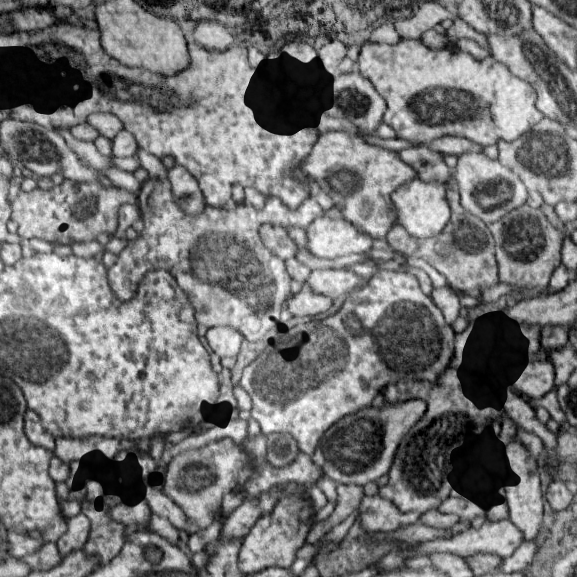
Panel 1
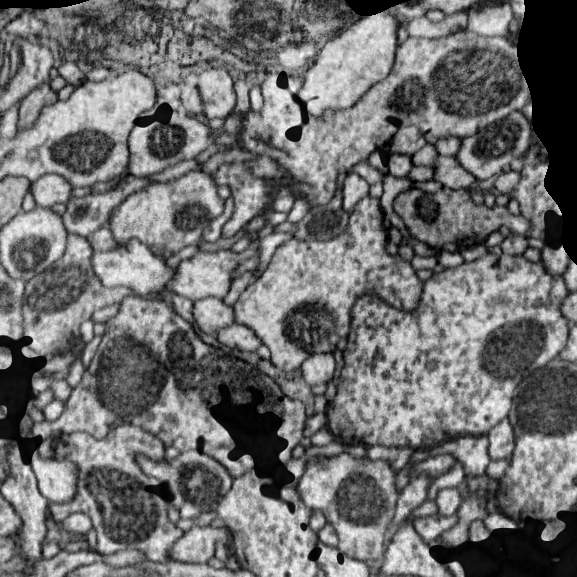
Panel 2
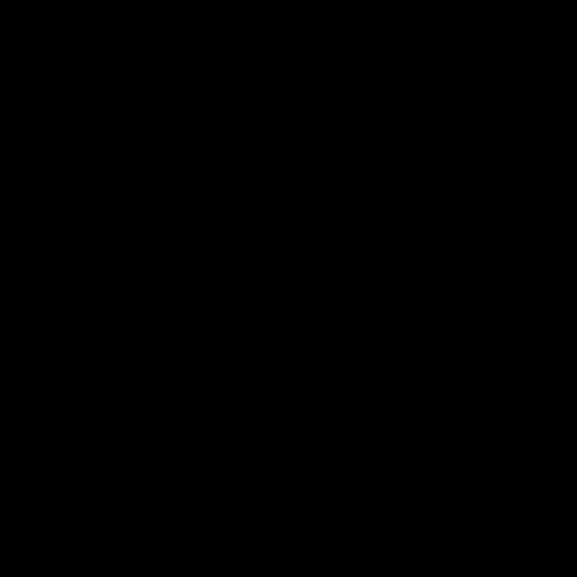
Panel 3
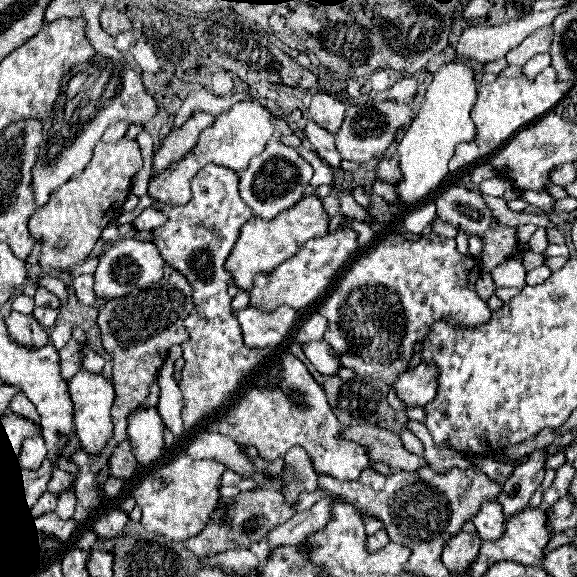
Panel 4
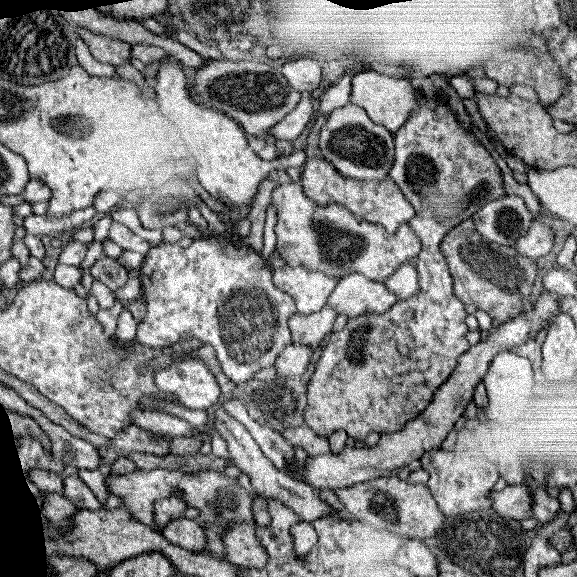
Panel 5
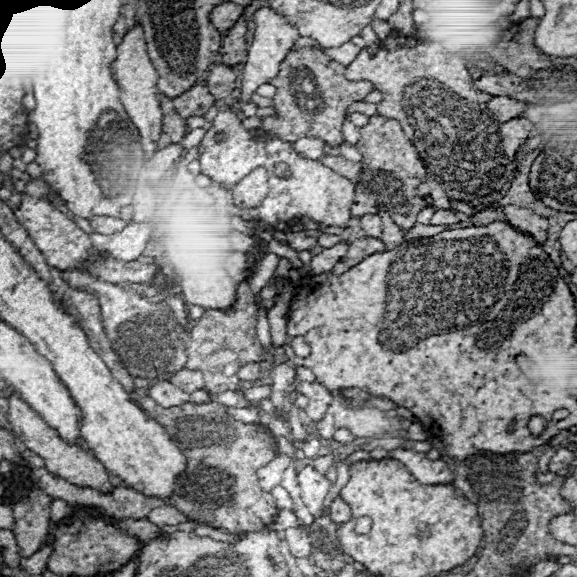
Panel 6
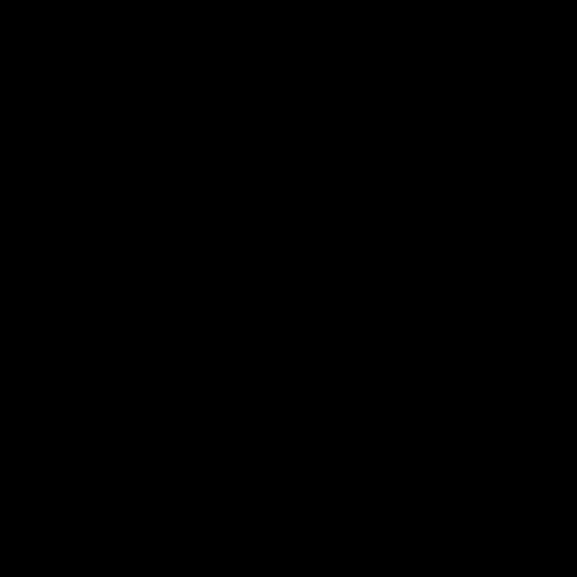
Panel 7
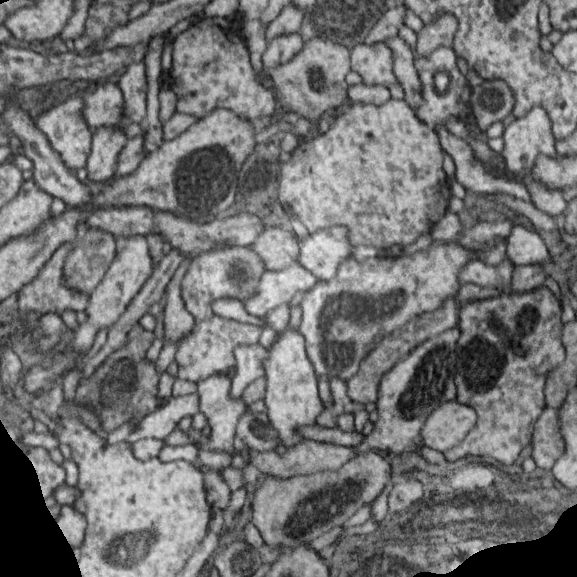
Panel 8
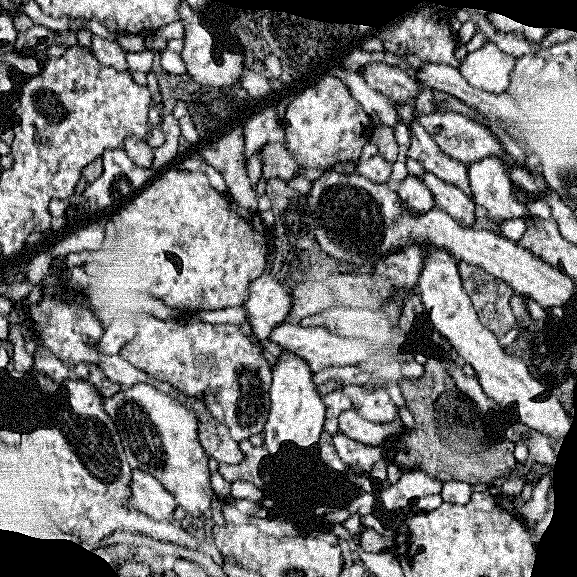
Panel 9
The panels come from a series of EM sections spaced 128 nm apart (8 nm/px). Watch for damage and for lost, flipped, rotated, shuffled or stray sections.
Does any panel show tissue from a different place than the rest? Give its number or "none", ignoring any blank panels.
6

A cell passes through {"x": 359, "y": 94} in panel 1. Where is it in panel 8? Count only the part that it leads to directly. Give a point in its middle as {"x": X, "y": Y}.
{"x": 422, "y": 380}

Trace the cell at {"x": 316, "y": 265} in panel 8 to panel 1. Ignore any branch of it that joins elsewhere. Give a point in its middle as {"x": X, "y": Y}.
{"x": 421, "y": 207}

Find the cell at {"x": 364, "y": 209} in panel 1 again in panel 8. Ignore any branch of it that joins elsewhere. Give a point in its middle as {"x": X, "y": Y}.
{"x": 362, "y": 387}

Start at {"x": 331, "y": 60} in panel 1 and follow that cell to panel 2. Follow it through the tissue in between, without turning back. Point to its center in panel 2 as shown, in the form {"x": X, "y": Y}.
{"x": 190, "y": 98}

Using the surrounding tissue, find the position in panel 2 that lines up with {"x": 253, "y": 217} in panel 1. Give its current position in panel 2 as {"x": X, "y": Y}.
{"x": 267, "y": 245}

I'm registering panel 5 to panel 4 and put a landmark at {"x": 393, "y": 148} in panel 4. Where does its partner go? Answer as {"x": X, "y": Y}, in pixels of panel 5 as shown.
{"x": 241, "y": 121}

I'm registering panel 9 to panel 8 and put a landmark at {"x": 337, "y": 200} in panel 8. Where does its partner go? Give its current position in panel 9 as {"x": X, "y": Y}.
{"x": 224, "y": 262}

